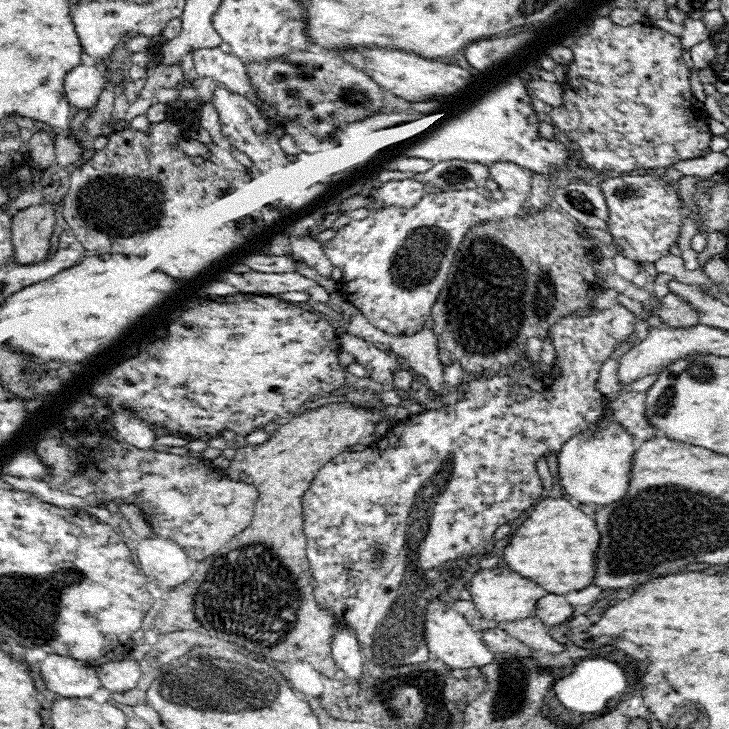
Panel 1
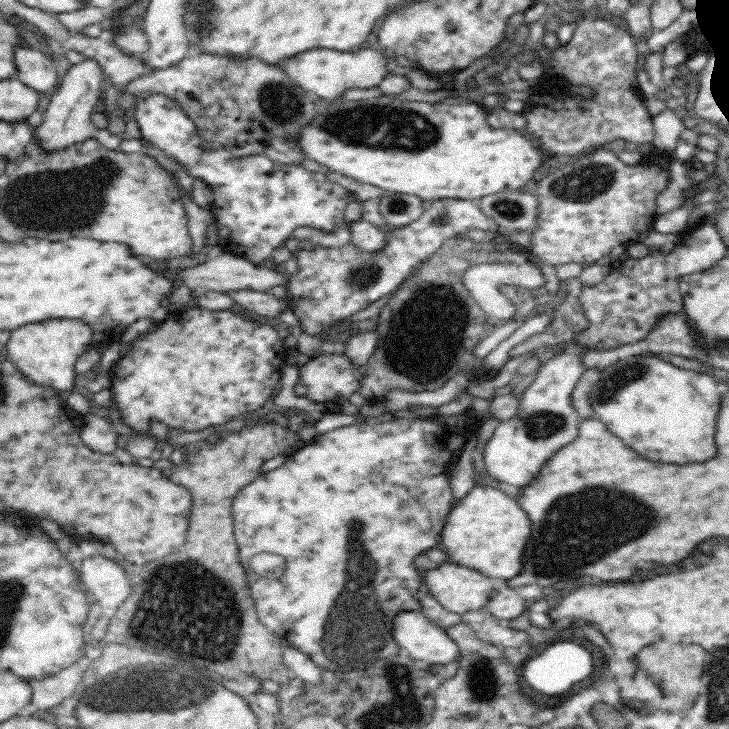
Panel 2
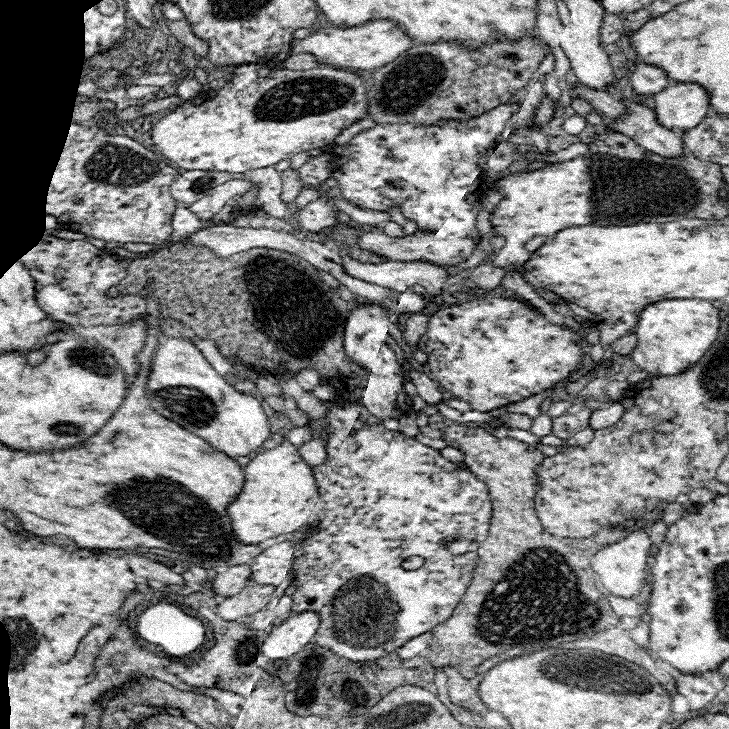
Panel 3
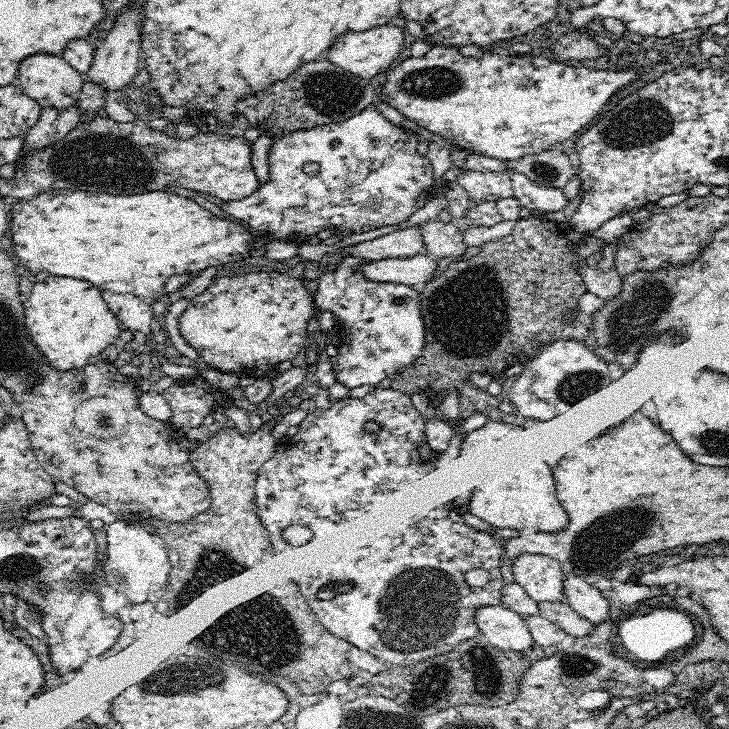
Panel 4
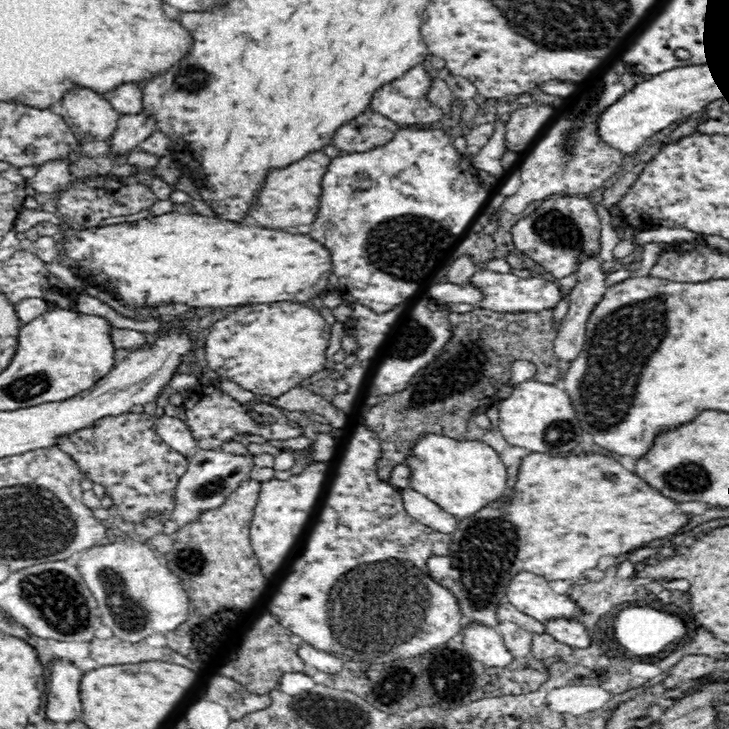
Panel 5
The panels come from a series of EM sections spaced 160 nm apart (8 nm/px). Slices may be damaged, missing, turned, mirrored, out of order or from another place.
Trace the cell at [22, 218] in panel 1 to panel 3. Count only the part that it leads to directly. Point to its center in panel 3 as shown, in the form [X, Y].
[671, 437]

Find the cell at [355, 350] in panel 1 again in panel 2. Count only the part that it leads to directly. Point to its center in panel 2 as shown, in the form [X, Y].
[327, 378]

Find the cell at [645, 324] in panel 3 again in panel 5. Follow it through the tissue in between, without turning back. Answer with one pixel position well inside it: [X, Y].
[64, 352]

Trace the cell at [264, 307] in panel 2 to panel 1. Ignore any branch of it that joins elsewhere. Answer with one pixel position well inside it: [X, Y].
[258, 281]

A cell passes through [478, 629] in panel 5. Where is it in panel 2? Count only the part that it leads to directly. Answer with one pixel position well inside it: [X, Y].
[423, 640]

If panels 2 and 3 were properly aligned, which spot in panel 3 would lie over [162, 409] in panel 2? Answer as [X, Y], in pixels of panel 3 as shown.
[551, 390]

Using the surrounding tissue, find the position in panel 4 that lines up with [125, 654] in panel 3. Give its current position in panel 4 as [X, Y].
[690, 663]

